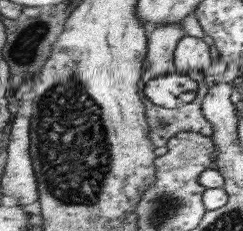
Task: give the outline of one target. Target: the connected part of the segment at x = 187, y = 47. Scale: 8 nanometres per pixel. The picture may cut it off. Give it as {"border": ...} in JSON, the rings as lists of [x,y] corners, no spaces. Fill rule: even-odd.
{"border":[[[184,36],[175,51],[175,64],[180,74],[186,74],[188,71],[203,73],[210,67],[210,45],[200,37]]]}

